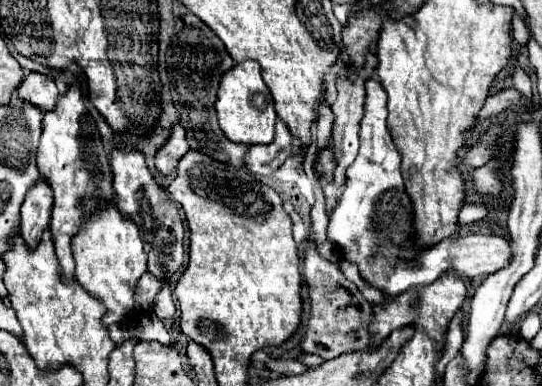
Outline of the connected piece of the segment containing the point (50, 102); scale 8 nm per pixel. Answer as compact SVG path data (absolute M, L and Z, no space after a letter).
M28 73L24 77L22 87L18 89L18 97L38 107L40 111L52 111L56 107L60 93L56 89L56 83L50 77L42 73Z

